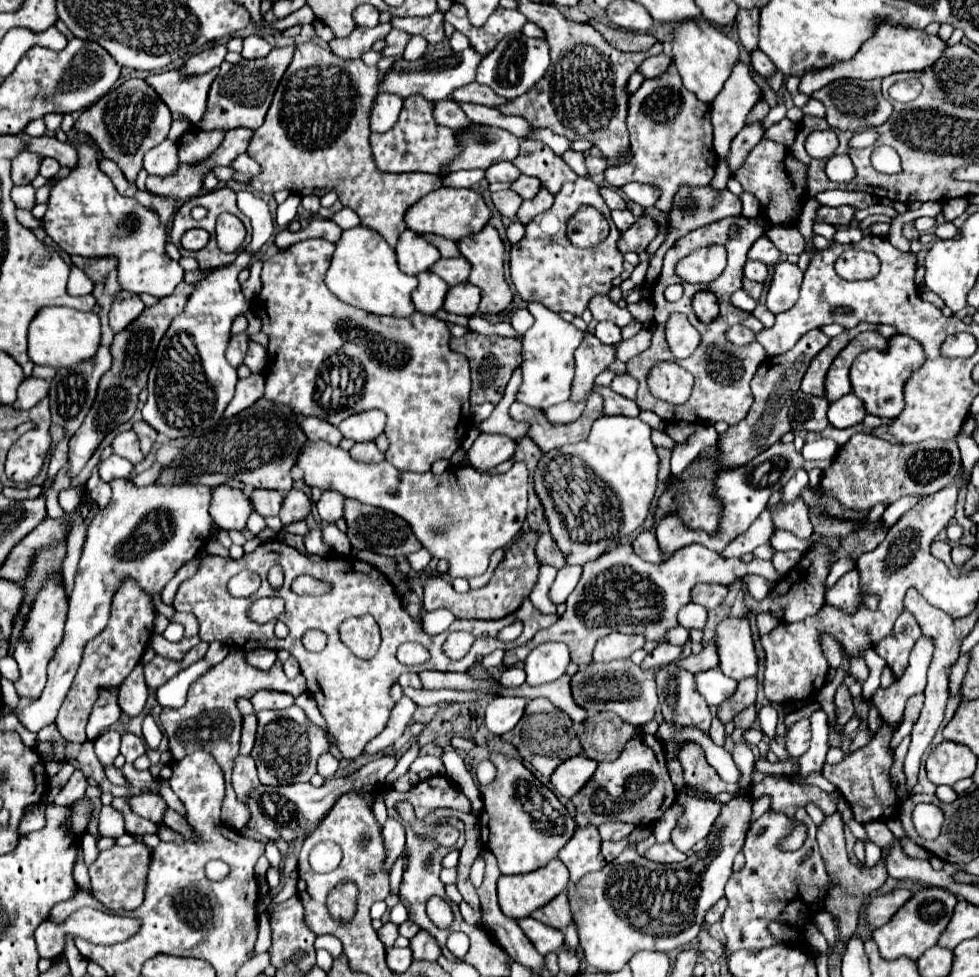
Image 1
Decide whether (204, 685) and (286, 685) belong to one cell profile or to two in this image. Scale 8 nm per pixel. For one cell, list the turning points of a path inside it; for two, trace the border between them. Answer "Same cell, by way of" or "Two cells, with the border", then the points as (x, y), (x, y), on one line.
Same cell, by way of (245, 681)

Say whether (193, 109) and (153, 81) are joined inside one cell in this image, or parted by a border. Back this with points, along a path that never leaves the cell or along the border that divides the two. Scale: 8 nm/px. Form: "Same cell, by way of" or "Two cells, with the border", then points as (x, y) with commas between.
Same cell, by way of (173, 95)

